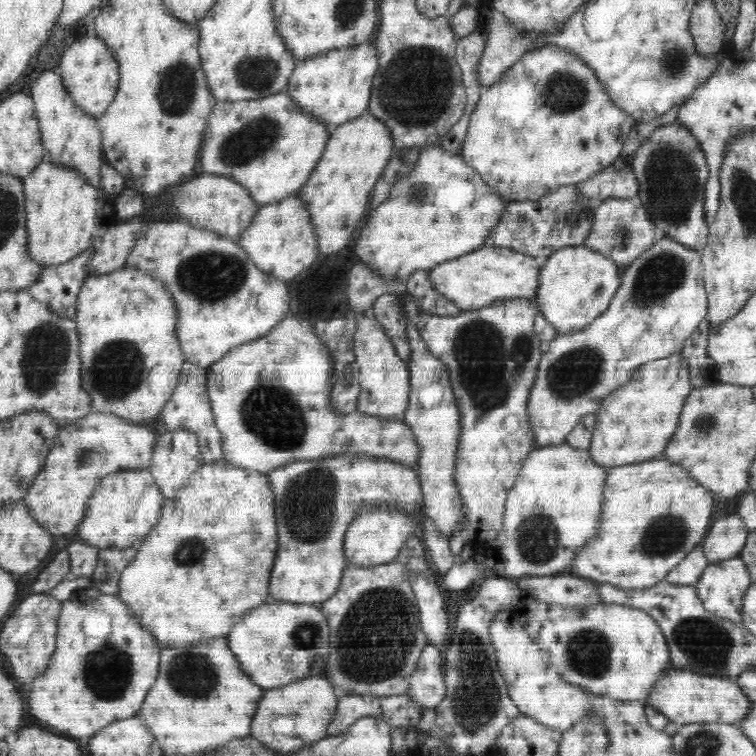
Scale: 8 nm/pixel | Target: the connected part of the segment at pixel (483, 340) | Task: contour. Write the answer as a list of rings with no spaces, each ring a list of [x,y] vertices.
[[[405,294],[404,310],[427,344],[430,354],[438,357],[449,370],[450,384],[460,411],[461,432],[456,450],[454,481],[462,497],[462,511],[466,524],[452,532],[449,547],[455,564],[465,563],[473,557],[474,546],[491,543],[502,528],[505,502],[510,488],[522,468],[524,460],[534,449],[534,433],[528,417],[528,396],[534,386],[538,365],[544,352],[544,345],[534,330],[538,310],[533,301],[523,298],[508,298],[494,302],[473,311],[461,311],[456,316],[436,316],[420,313],[416,297]]]

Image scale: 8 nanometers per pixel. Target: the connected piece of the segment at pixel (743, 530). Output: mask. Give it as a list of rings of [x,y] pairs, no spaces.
[[[738,514],[718,518],[716,522],[711,523],[700,547],[711,564],[738,557],[746,544],[749,531]]]

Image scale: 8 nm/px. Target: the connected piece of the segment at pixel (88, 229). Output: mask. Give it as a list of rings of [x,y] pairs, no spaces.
[[[44,159],[30,176],[23,180],[25,196],[28,257],[42,266],[62,264],[90,247],[96,248],[108,225],[108,210],[113,208],[110,196],[103,189],[87,182],[69,166],[51,164]]]

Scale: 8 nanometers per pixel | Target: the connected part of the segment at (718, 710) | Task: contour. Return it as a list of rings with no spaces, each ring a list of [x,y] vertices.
[[[670,668],[658,678],[650,695],[645,699],[645,706],[648,705],[652,705],[656,711],[660,711],[678,726],[704,721],[738,725],[748,716],[754,702],[745,696],[736,678]]]

